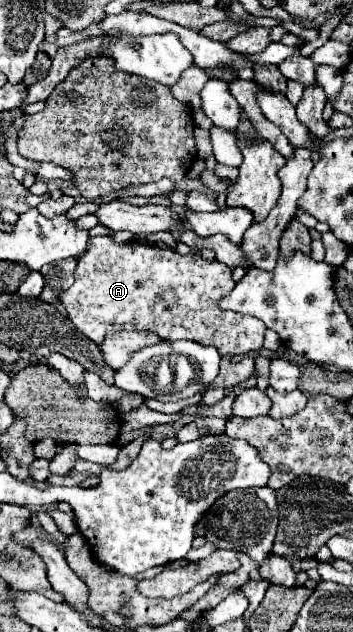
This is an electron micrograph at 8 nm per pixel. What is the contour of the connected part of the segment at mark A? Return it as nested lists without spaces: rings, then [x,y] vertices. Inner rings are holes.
[[[91,237],[87,251],[77,261],[75,283],[61,295],[61,303],[77,331],[97,345],[109,333],[151,329],[167,341],[191,339],[215,345],[225,357],[261,349],[267,329],[255,317],[223,311],[217,305],[233,287],[231,267],[219,261],[205,261],[201,255],[179,255],[173,249],[147,243],[118,244],[111,237]]]

